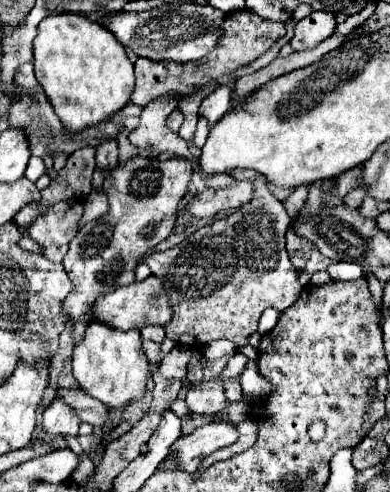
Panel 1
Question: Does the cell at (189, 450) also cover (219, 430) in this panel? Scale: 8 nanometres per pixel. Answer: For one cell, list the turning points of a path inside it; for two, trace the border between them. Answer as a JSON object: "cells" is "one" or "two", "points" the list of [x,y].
{"cells":"one","points":[[204,440]]}

